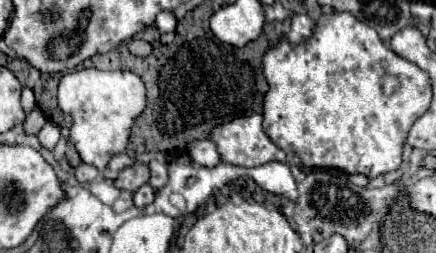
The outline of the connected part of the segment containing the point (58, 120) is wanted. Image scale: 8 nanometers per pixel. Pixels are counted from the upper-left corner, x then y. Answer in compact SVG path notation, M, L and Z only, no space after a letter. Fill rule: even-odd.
M27 64L27 86L33 90L37 106L41 108L41 112L45 114L47 120L51 120L59 128L63 128L63 126L69 128L73 124L71 116L65 116L57 106L59 76L61 74L43 74Z

